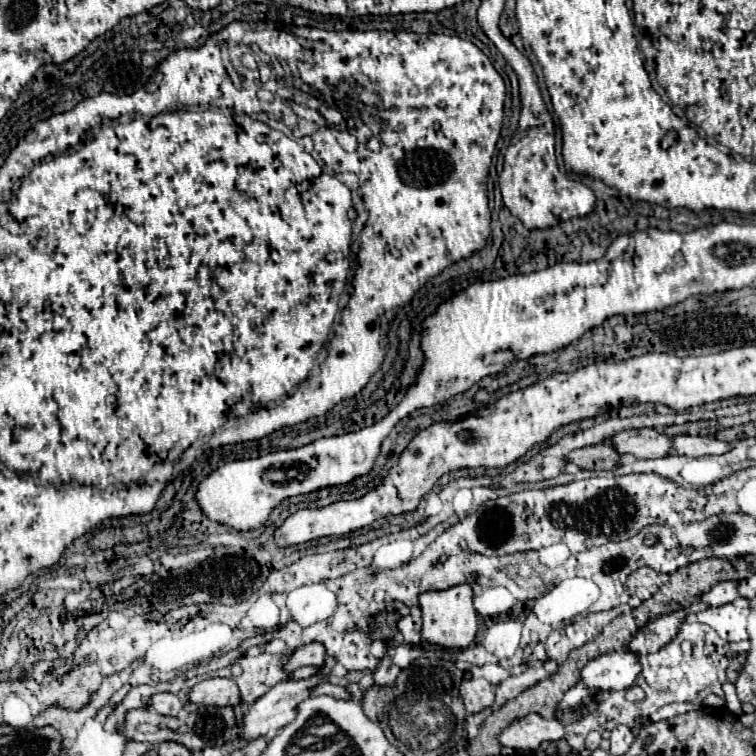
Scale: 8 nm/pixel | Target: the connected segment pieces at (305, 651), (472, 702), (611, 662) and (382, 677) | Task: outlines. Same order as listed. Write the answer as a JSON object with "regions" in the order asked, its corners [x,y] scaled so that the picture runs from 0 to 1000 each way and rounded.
{"regions":[[[[423,851],[399,853],[384,864],[381,874],[376,877],[376,888],[386,890],[389,885],[394,885],[399,880],[423,880],[423,877],[429,877],[429,869],[431,869],[429,853],[423,853]]],[[[638,896],[614,898],[608,903],[608,922],[614,927],[616,943],[632,943],[640,935],[648,935],[653,930],[651,906]]],[[[823,858],[783,872],[770,888],[770,903],[780,911],[831,911],[849,888],[841,864]]],[[[511,866],[511,869],[503,872],[500,882],[495,885],[495,903],[497,903],[497,906],[505,906],[505,909],[519,906],[519,903],[524,901],[526,890],[529,890],[529,882],[519,874],[516,866]]]]}

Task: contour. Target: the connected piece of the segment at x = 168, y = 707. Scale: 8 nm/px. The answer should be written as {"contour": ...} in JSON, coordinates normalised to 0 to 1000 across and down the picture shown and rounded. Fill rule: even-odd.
{"contour":[[[206,917],[198,925],[198,935],[212,946],[235,946],[241,940],[241,930],[230,917]]]}

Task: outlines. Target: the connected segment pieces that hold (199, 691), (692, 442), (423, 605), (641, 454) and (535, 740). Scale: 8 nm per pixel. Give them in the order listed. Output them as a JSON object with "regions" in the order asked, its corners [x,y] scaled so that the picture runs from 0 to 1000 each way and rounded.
{"regions":[[[[278,896],[254,909],[251,927],[259,933],[288,933],[288,935],[304,933],[304,935],[310,935],[317,930],[317,917],[307,898]]],[[[897,575],[889,578],[889,599],[907,602],[907,604],[929,604],[929,602],[952,602],[966,594],[966,586],[950,583],[944,578],[915,578],[915,575]]],[[[608,771],[593,776],[587,782],[561,782],[556,784],[556,806],[558,806],[558,845],[571,853],[582,853],[590,858],[616,858],[627,848],[632,837],[632,811],[627,806],[627,782],[619,771]]],[[[831,567],[831,570],[820,570],[815,575],[807,578],[807,589],[820,599],[833,599],[844,607],[870,607],[886,599],[886,578],[878,573],[870,573],[868,567]]],[[[701,943],[677,954],[659,972],[661,983],[677,991],[712,991],[720,980],[738,980],[746,975],[746,962],[738,951],[722,951],[712,943]]]]}

